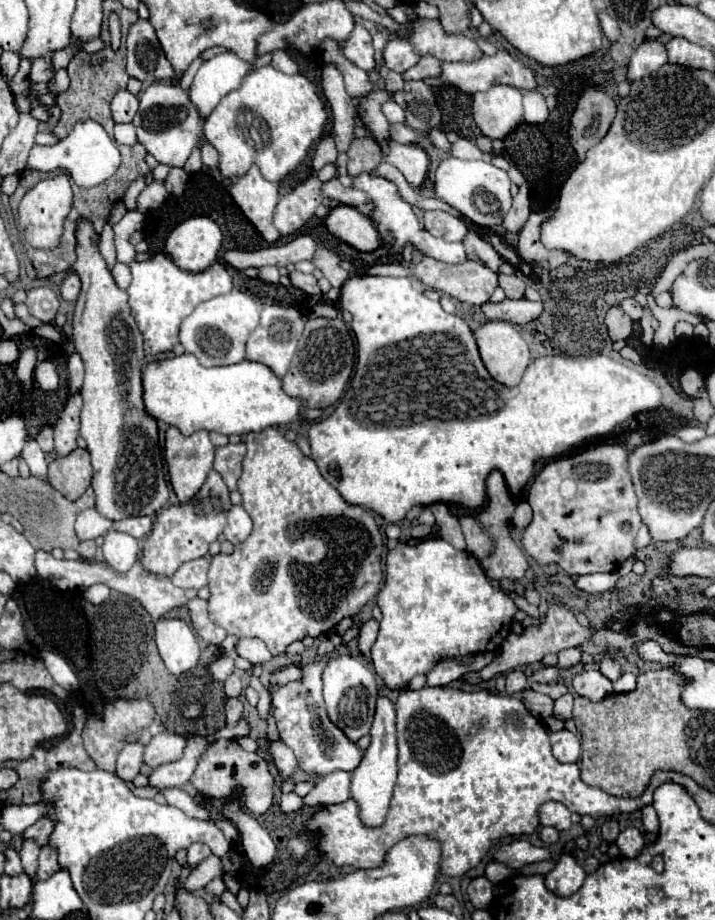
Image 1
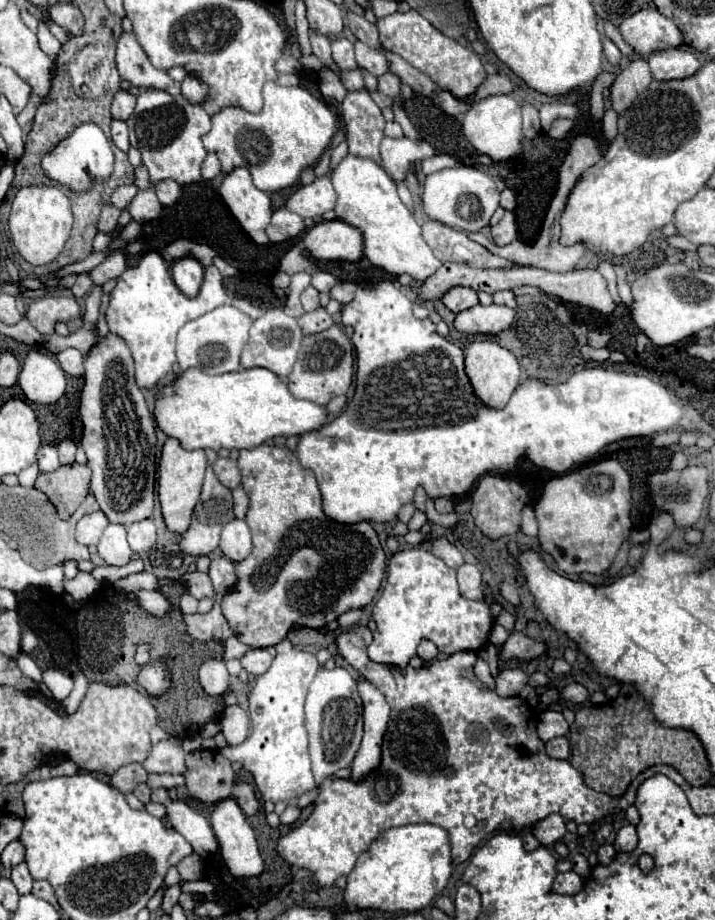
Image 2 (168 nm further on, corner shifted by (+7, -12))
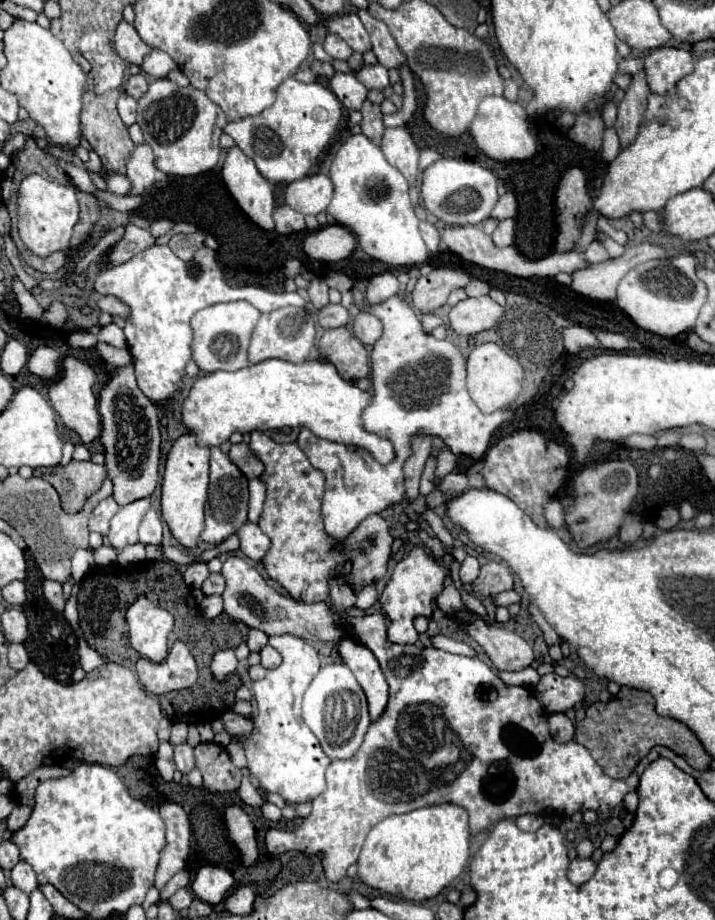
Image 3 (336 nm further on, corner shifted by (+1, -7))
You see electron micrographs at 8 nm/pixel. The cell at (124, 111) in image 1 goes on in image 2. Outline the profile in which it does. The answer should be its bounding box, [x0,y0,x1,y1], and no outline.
[111,90,135,120]

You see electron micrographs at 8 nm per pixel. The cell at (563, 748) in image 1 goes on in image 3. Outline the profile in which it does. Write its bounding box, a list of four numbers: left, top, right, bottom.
[549,713,575,743]

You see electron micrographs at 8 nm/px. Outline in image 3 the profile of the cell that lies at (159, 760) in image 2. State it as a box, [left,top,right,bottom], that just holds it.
[173,743,195,775]

